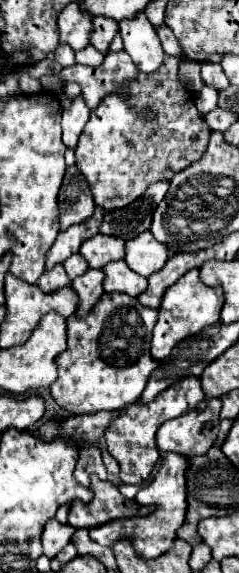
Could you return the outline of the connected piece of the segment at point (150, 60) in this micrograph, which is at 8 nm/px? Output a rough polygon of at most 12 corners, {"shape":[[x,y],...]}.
{"shape":[[147,16],[121,20],[123,50],[141,72],[161,66],[165,52]]}

